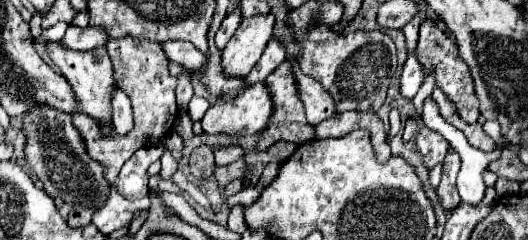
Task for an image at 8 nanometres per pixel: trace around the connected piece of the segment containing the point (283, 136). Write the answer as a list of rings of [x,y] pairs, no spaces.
[[[284,61],[266,81],[264,81],[268,93],[272,93],[272,103],[274,103],[274,109],[272,109],[272,117],[262,133],[262,139],[256,143],[256,151],[266,151],[270,145],[278,143],[278,141],[288,141],[288,143],[304,143],[308,139],[314,137],[314,127],[308,125],[306,117],[304,117],[304,107],[302,107],[302,101],[298,97],[298,91],[296,91],[296,81],[292,77],[292,67],[288,61]]]

